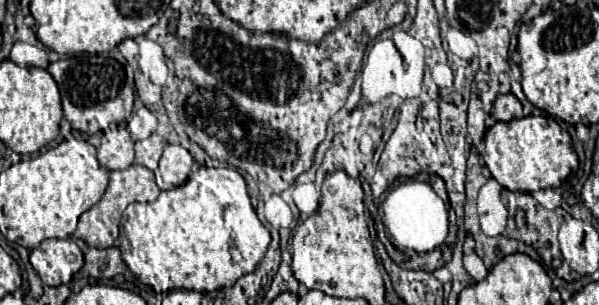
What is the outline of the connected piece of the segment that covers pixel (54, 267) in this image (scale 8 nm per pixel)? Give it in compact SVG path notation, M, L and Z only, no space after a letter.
M46 239L46 241L40 243L38 249L32 249L30 251L30 263L32 263L34 271L40 275L40 279L46 285L58 287L58 285L69 283L83 267L84 255L74 241L66 241L66 239Z

